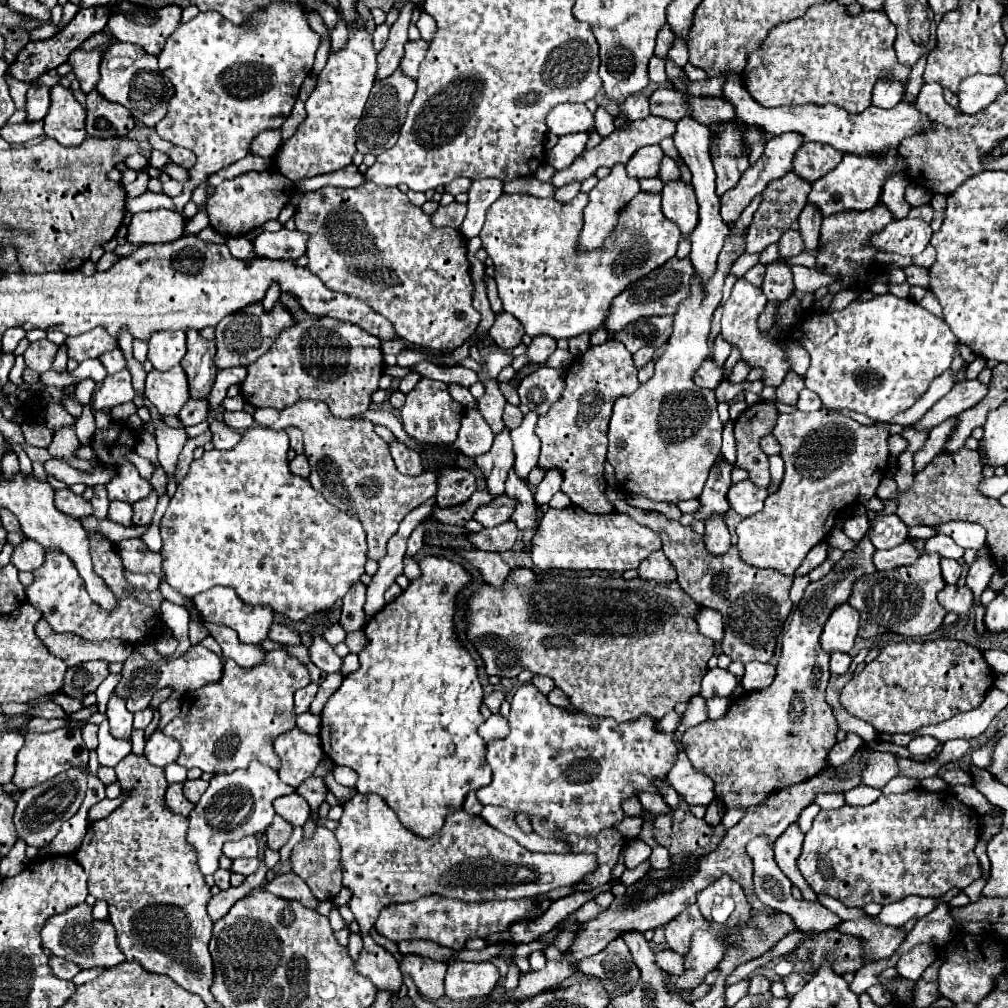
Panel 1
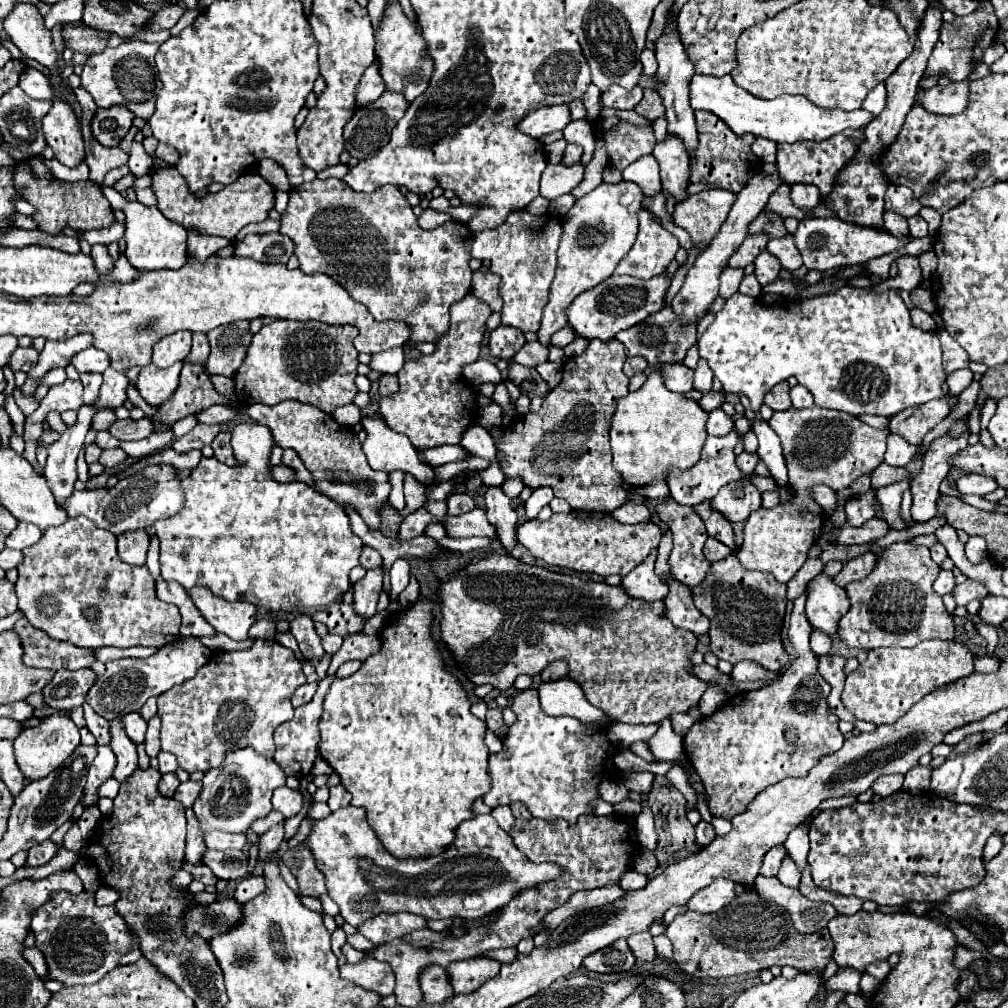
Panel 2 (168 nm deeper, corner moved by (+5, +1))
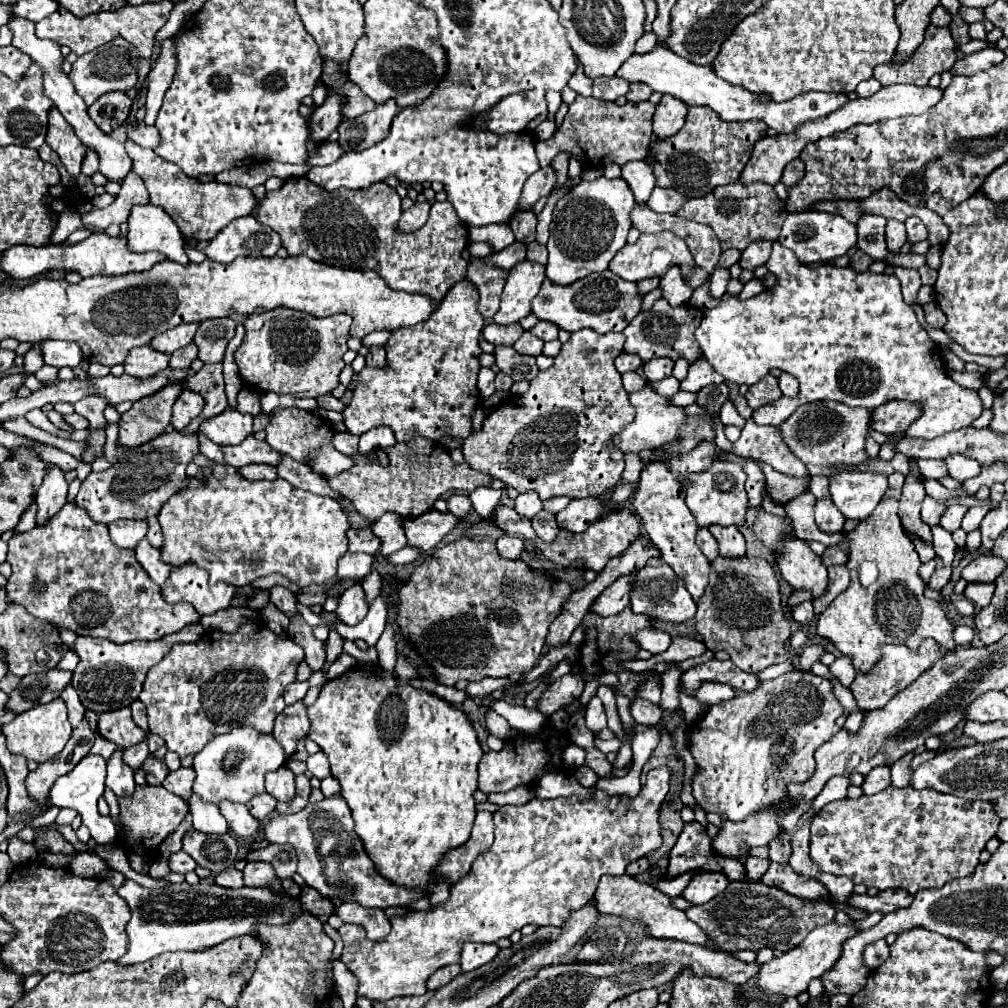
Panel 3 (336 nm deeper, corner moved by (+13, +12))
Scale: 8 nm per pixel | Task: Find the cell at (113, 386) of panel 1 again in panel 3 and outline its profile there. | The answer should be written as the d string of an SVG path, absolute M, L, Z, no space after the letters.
M47 464L45 478L37 488L37 524L45 524L67 502L65 472L57 464Z

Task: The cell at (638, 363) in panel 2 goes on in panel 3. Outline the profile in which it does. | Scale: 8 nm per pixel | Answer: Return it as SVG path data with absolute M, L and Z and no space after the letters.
M621 352L615 360L615 368L623 374L623 372L629 372L629 370L637 370L641 366L641 358L635 356L635 354L627 354L627 352Z

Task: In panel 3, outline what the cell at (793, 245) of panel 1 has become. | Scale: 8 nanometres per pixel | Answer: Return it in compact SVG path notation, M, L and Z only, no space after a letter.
M779 240L773 242L767 268L777 276L775 288L763 290L749 300L739 300L737 294L723 294L719 306L707 310L695 330L695 340L703 356L725 382L751 386L767 376L771 368L789 372L799 380L799 396L781 398L753 412L757 424L779 426L797 406L815 400L837 400L847 406L863 406L869 410L889 400L913 400L921 404L922 414L909 426L906 436L933 439L971 426L983 412L977 392L959 386L947 376L941 354L935 354L937 344L917 322L913 308L903 300L897 276L873 274L869 270L851 272L851 268L837 268L831 264L807 268L805 264L799 264L797 256L789 248L783 248Z

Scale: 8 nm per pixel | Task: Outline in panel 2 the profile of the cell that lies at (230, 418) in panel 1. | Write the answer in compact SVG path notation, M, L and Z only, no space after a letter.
M213 405L201 413L197 413L197 423L205 423L205 425L213 425L213 423L227 423L233 417L237 417L237 411L233 411L231 407L221 407L221 405Z

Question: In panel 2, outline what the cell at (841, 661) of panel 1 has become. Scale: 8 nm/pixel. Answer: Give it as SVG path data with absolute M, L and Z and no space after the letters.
M813 631L811 633L811 649L815 655L827 655L831 649L831 639L823 631Z

